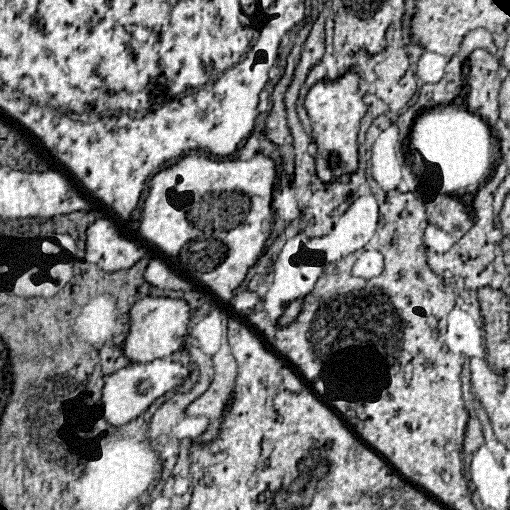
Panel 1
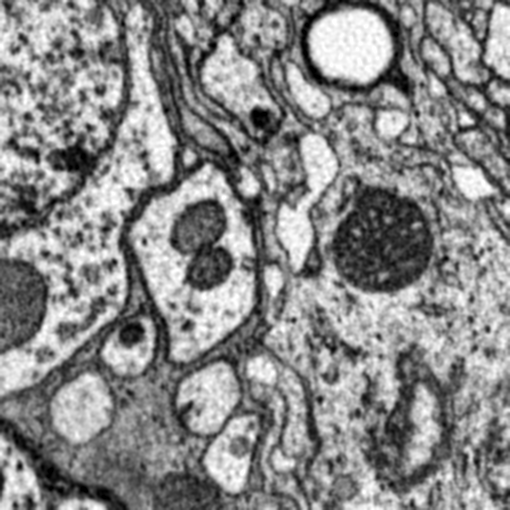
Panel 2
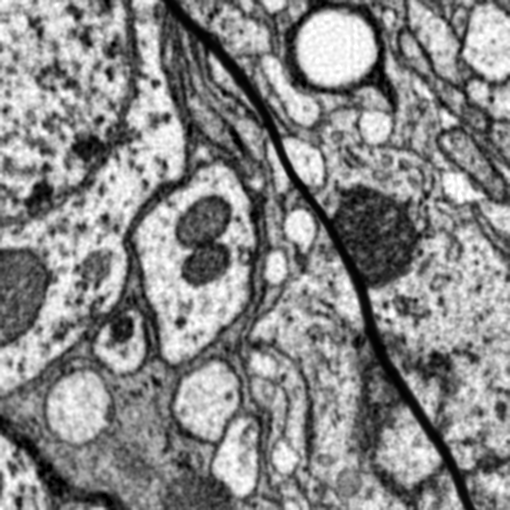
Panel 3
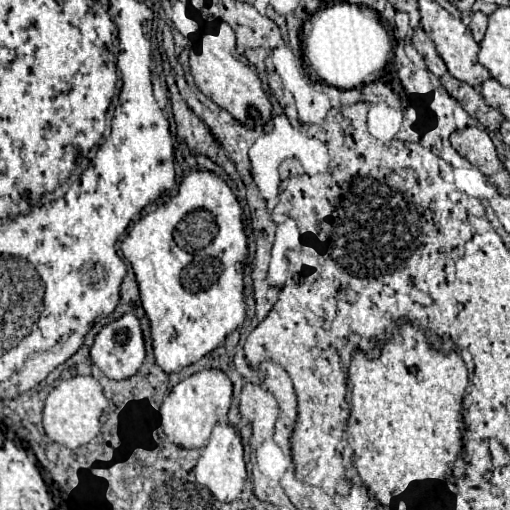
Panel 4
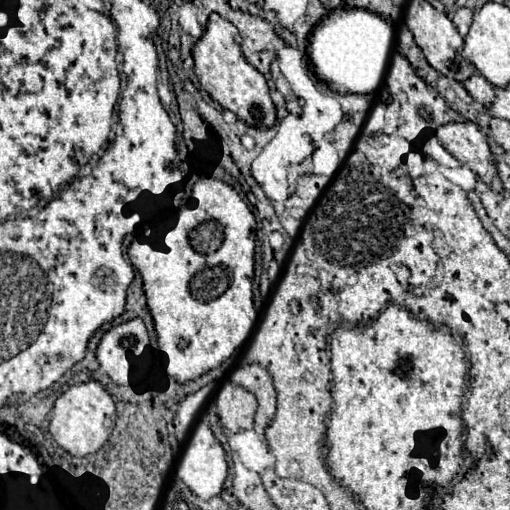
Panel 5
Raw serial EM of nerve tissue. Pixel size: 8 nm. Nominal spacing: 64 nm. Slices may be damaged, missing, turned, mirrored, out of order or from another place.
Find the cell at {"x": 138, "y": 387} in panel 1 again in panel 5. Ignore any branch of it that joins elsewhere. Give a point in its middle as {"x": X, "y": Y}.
{"x": 202, "y": 466}

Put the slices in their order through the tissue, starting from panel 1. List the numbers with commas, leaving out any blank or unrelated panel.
1, 2, 3, 4, 5

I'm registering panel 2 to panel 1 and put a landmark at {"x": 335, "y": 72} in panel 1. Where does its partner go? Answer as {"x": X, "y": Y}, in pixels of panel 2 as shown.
{"x": 214, "y": 50}

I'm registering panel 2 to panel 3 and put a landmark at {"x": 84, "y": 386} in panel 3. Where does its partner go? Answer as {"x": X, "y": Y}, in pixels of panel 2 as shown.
{"x": 85, "y": 390}

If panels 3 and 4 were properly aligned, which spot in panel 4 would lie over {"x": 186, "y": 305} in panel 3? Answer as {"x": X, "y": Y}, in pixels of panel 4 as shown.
{"x": 190, "y": 312}

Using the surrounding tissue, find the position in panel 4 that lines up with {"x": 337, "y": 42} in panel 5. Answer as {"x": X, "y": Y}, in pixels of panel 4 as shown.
{"x": 324, "y": 36}

